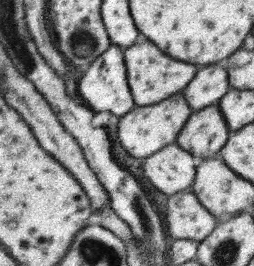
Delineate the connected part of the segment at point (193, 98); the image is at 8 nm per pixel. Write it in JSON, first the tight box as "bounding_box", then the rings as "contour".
{"bounding_box":[181,65,229,112],"contour":[[[209,65],[197,71],[191,83],[181,91],[184,100],[192,112],[197,112],[209,105],[217,104],[222,95],[229,89],[225,71],[217,65]]]}

